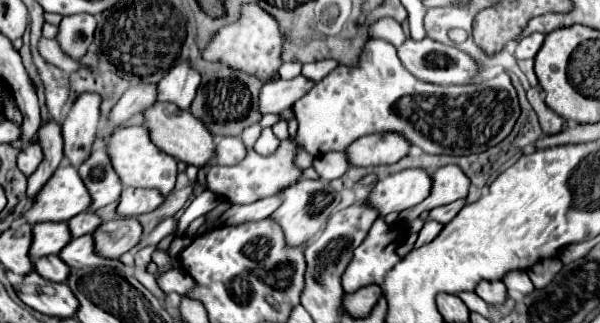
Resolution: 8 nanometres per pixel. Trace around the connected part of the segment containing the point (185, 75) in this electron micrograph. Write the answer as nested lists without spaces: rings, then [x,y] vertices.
[[[179,63],[179,67],[171,69],[157,83],[157,101],[171,101],[181,109],[189,109],[199,83],[201,77],[197,75],[197,71],[193,71],[189,63]]]

